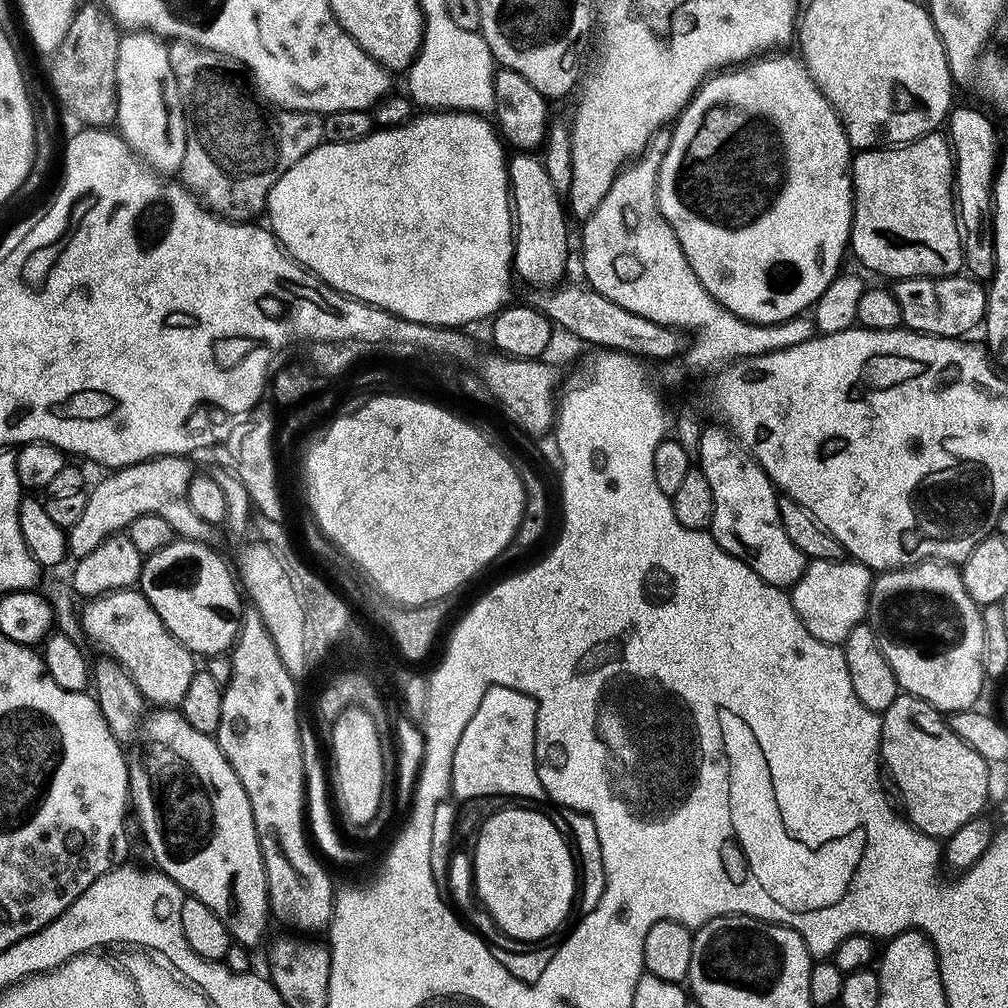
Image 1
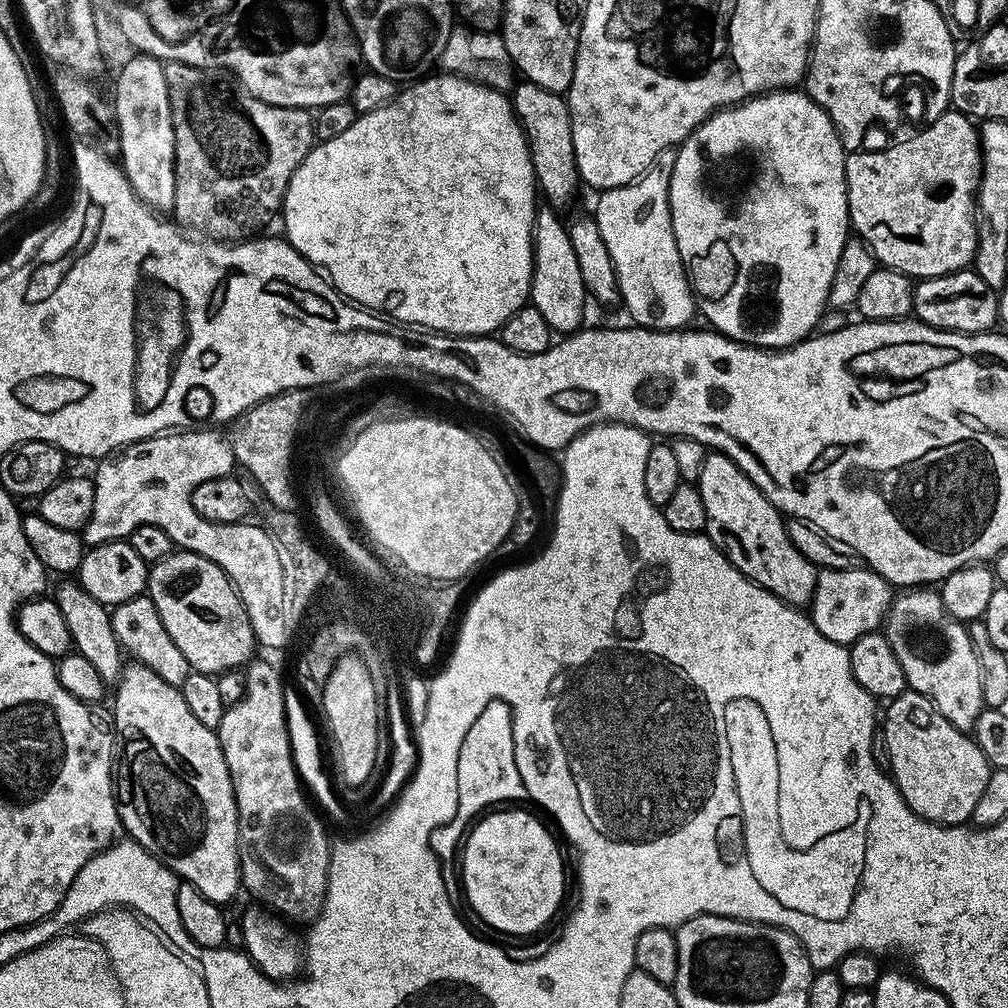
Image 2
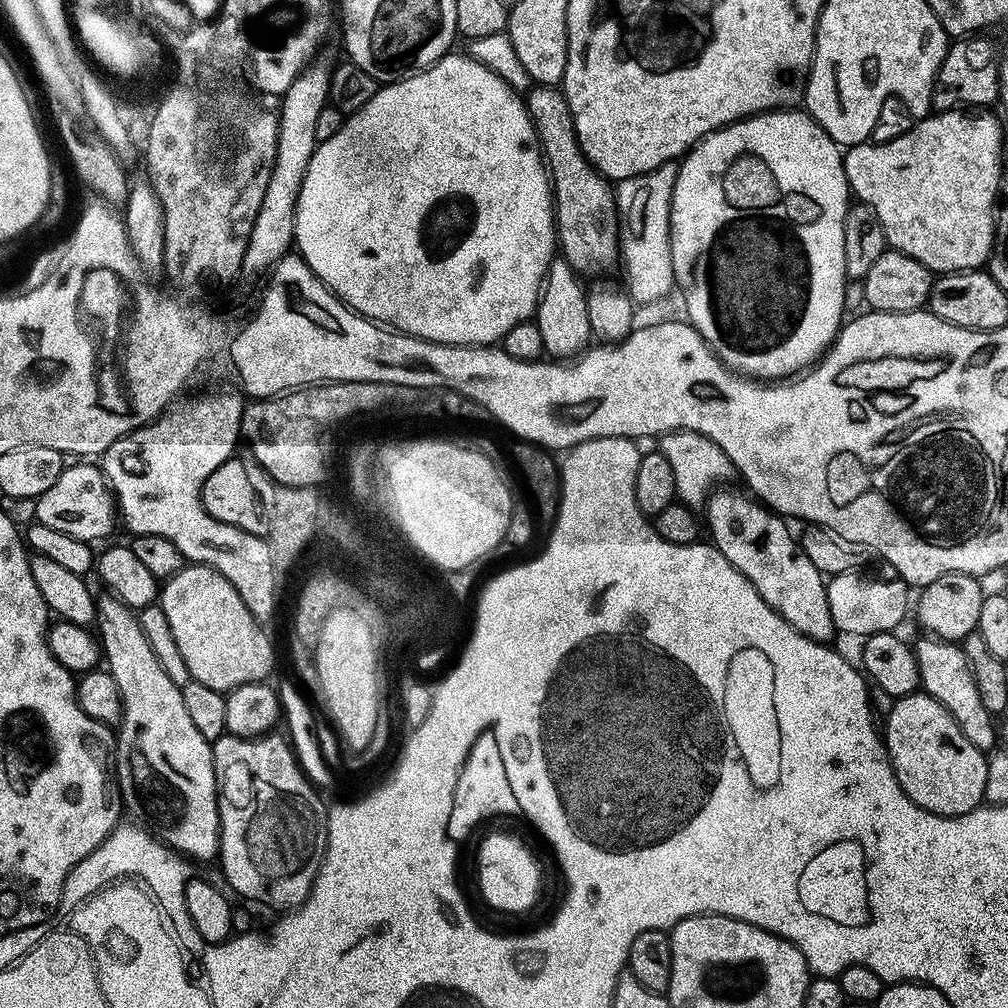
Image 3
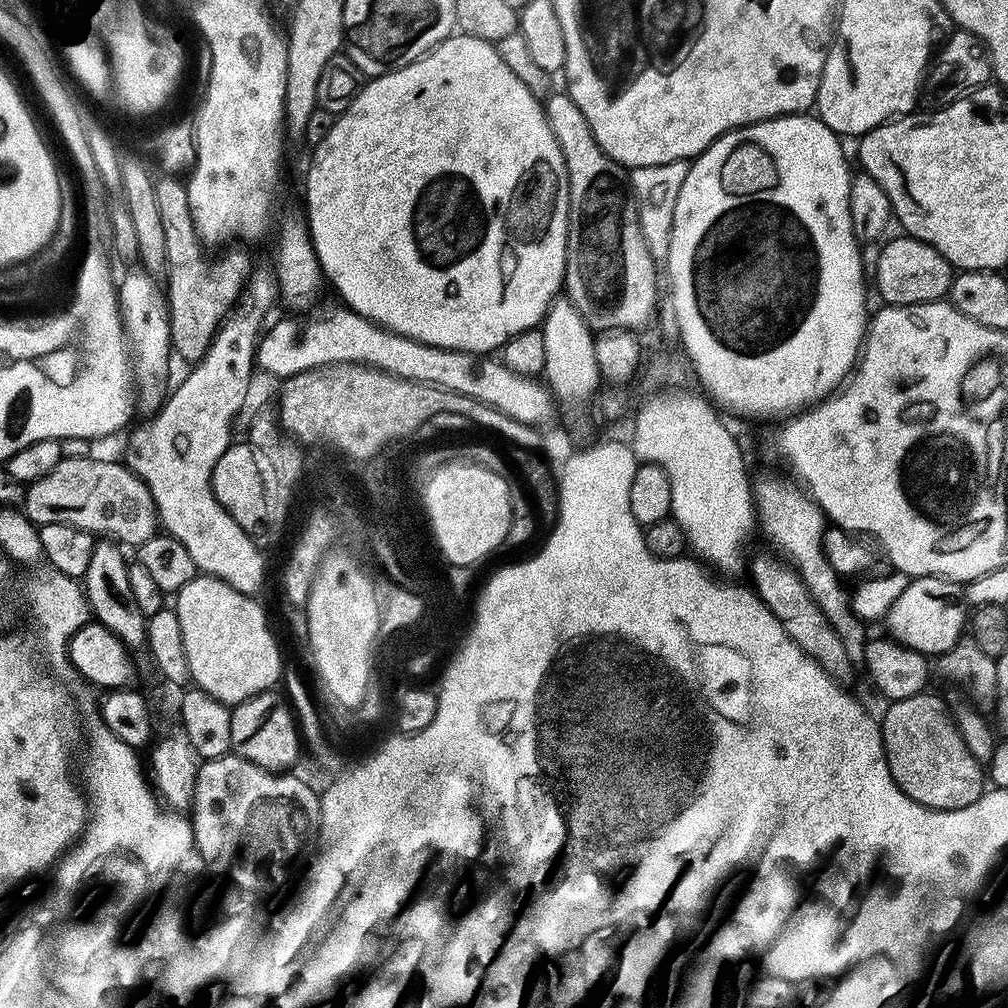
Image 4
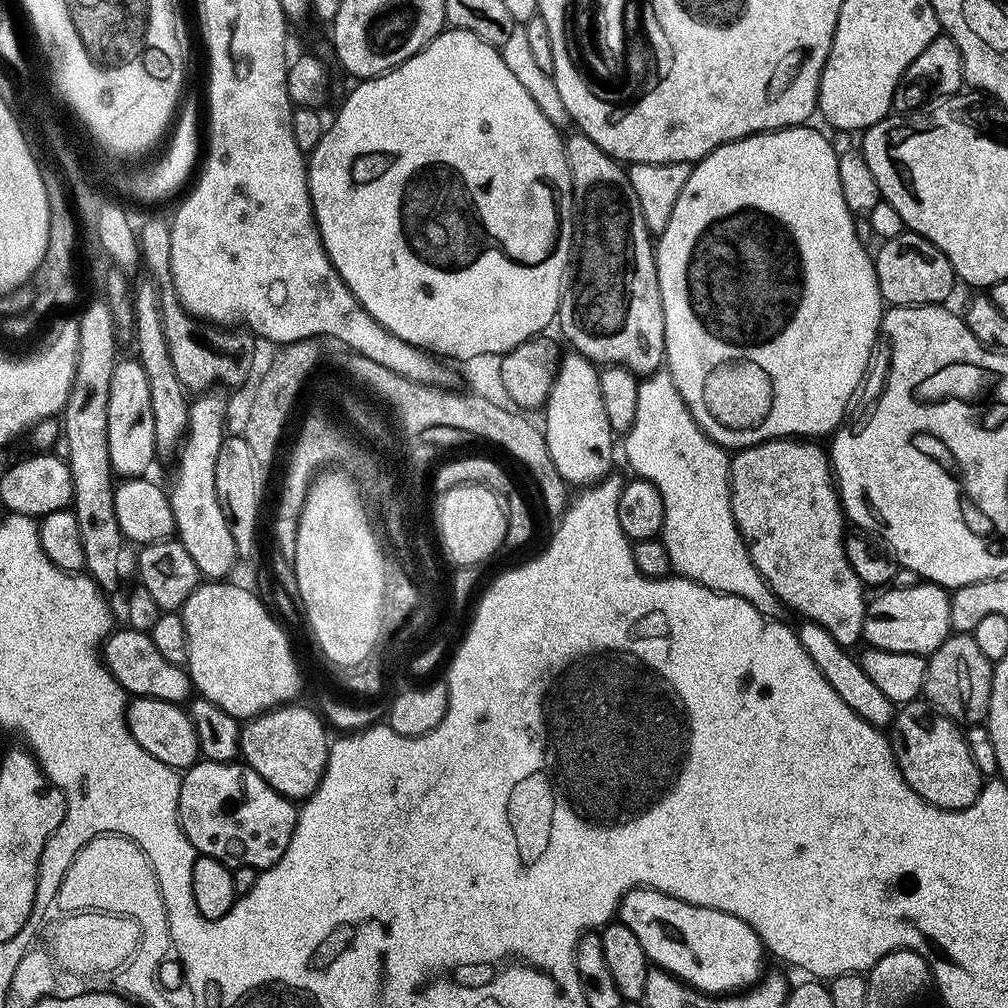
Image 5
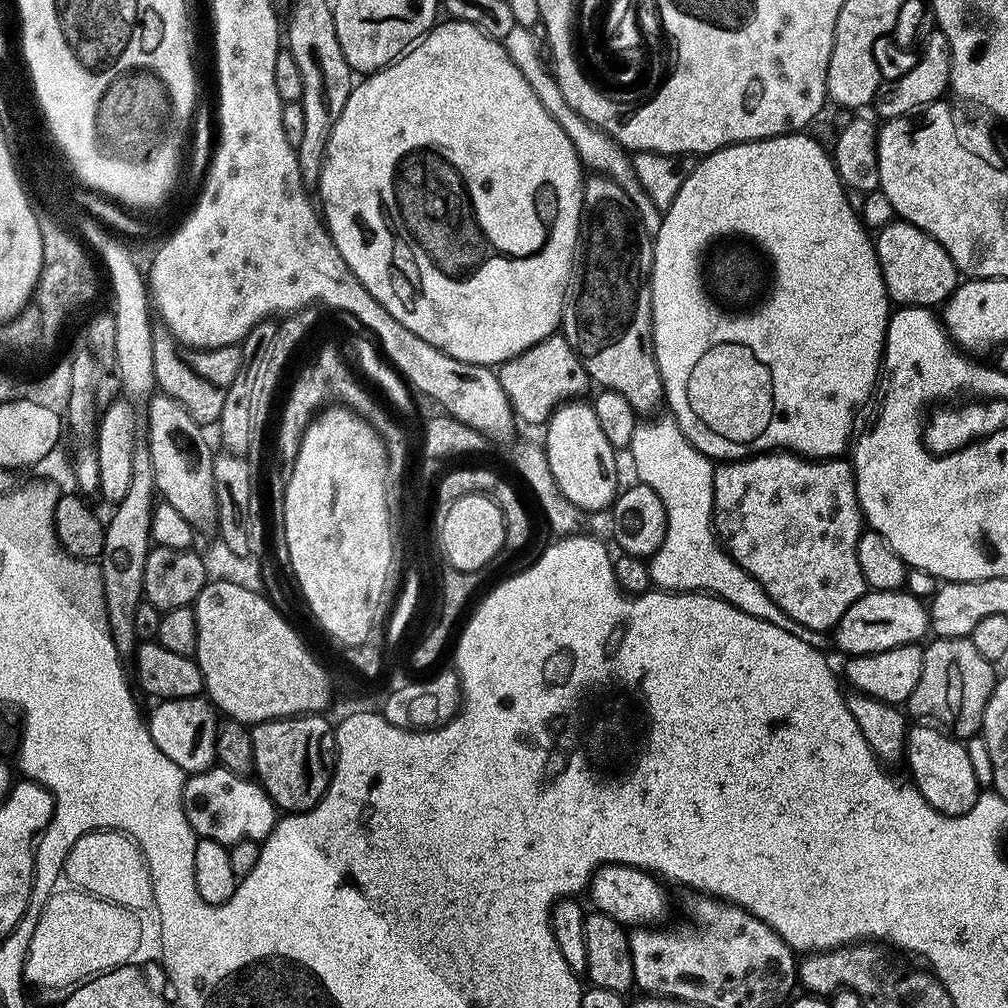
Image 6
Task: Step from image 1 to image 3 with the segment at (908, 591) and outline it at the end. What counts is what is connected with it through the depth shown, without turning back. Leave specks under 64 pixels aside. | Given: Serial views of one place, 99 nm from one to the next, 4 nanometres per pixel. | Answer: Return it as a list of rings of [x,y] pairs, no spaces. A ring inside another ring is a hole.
[[[935,638],[923,639],[915,641],[914,644],[923,691],[933,696],[942,706],[946,706],[954,722],[958,722],[962,734],[966,734],[966,738],[974,742],[979,752],[991,753],[998,744],[998,728],[996,724],[992,725],[993,713],[988,712],[986,706],[982,706],[982,694],[978,694],[972,668],[968,665],[967,651],[956,642]]]

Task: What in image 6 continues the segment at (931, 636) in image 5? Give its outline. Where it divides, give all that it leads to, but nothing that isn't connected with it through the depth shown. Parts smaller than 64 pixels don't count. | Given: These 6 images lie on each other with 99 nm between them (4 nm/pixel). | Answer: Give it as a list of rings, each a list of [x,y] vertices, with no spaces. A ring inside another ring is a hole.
[[[868,590],[862,598],[858,598],[858,602],[854,602],[854,606],[846,610],[846,614],[842,614],[834,629],[834,644],[848,656],[865,656],[871,652],[923,641],[923,636],[927,637],[929,632],[928,610],[921,597],[911,596],[906,590]]]

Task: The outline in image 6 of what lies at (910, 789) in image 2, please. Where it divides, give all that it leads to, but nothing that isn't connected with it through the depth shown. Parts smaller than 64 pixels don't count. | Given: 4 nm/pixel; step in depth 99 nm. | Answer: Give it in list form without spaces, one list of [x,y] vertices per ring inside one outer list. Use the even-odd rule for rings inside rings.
[[[912,726],[908,729],[906,765],[908,764],[913,778],[916,779],[913,780],[914,787],[926,798],[926,802],[937,808],[942,815],[965,816],[974,807],[982,791],[982,785],[974,774],[974,766],[970,766],[968,749],[947,731],[936,726],[928,727],[932,728]]]

